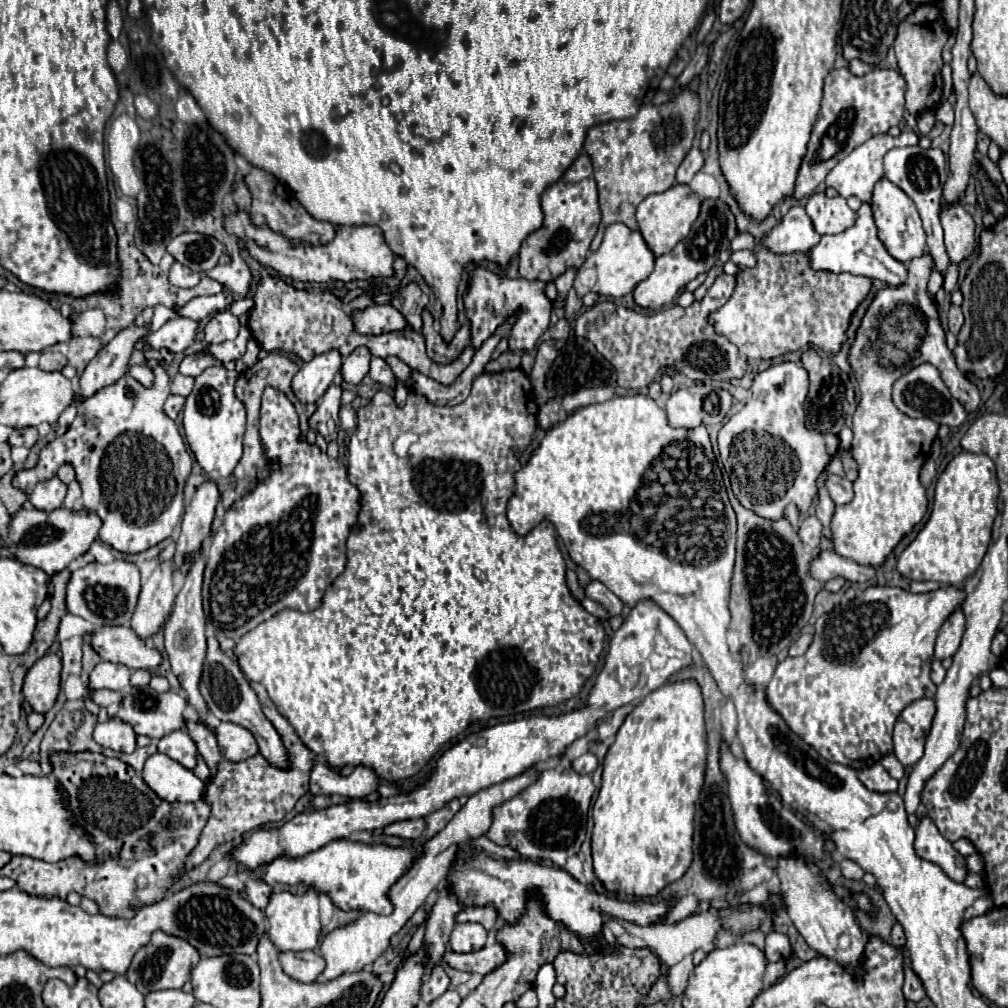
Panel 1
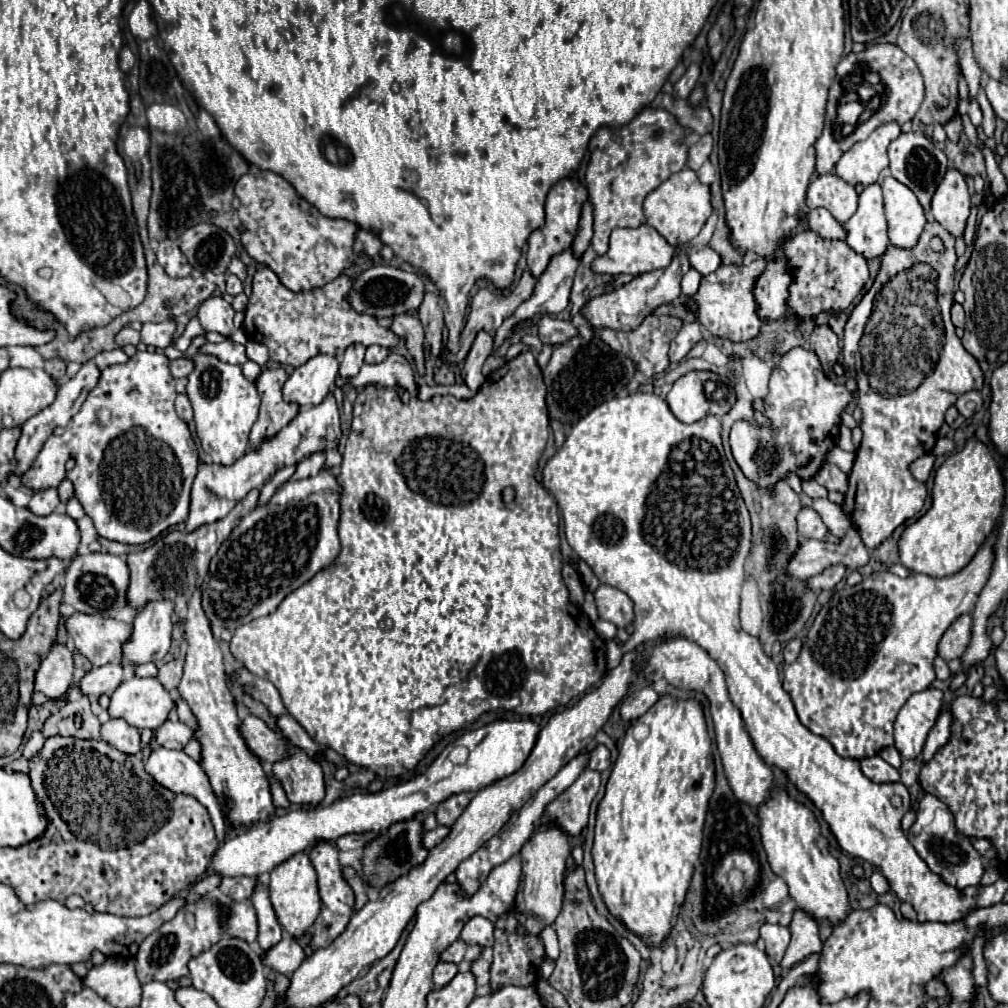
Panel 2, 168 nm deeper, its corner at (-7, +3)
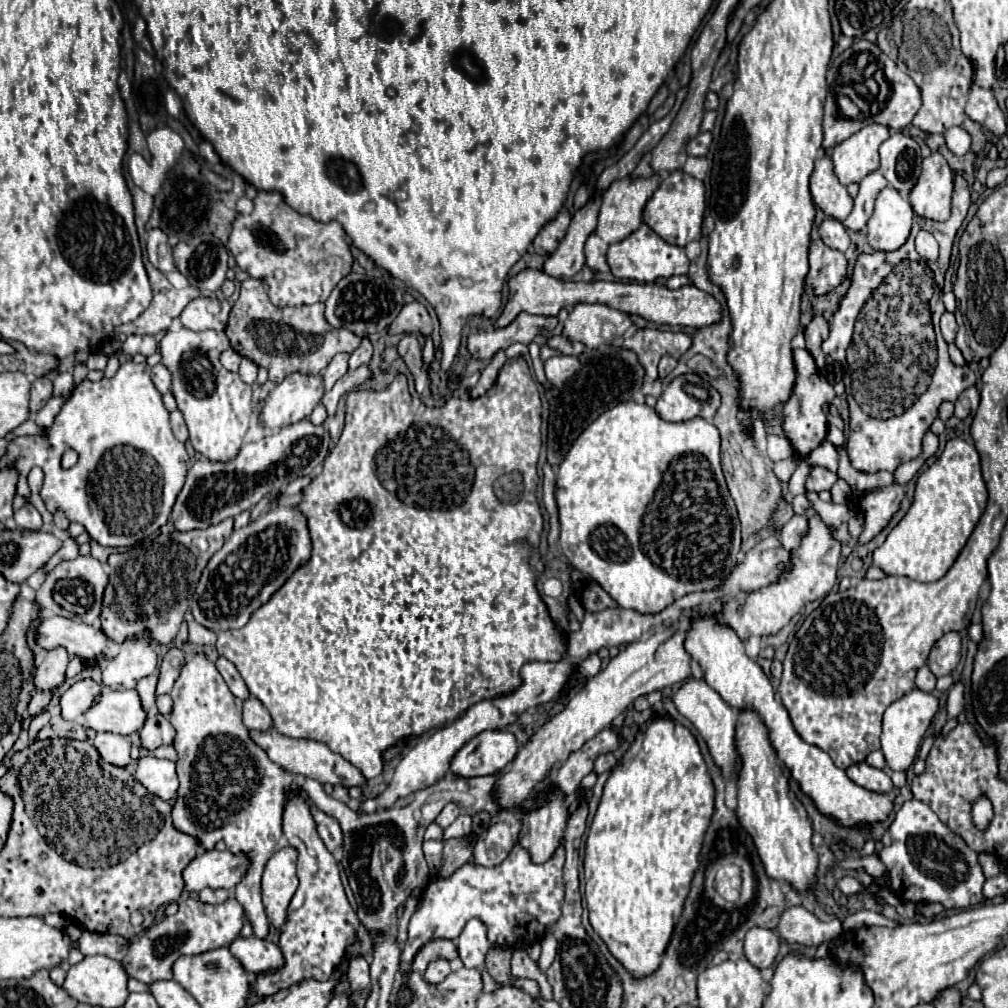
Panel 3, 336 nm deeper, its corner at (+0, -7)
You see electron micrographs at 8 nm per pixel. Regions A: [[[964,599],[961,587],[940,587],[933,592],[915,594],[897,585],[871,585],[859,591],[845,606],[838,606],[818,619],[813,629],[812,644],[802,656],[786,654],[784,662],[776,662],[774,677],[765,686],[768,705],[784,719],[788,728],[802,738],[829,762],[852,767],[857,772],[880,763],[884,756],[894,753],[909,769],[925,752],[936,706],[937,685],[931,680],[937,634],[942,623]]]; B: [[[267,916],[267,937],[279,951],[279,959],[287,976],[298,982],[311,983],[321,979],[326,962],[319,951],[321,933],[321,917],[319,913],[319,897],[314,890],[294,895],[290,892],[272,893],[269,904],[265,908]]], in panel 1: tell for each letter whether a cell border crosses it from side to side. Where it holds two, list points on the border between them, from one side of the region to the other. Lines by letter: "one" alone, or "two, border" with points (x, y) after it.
A: two, border (933, 699), (930, 697), (915, 699), (899, 713), (892, 731), (893, 752)
B: two, border (318, 949), (282, 951), (279, 953)

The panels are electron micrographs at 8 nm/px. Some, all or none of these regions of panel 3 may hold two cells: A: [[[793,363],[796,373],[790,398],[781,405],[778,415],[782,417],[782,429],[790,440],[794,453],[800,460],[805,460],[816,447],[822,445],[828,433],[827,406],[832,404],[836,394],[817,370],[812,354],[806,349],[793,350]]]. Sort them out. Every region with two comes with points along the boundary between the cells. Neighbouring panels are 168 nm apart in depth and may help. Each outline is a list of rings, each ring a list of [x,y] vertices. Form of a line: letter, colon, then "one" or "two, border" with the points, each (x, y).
A: one

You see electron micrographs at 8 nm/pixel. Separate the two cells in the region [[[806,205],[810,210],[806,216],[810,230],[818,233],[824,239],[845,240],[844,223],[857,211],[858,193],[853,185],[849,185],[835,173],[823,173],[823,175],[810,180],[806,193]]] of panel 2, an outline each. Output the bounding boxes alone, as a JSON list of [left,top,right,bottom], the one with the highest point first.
[[806,173,858,223],[806,207,846,240]]

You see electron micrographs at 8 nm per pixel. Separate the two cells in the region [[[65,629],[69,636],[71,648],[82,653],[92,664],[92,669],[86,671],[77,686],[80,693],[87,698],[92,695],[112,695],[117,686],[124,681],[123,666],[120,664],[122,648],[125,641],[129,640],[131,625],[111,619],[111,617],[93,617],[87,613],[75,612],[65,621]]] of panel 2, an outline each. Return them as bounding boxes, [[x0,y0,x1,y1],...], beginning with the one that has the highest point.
[[64,612,132,667],[77,662,124,698]]

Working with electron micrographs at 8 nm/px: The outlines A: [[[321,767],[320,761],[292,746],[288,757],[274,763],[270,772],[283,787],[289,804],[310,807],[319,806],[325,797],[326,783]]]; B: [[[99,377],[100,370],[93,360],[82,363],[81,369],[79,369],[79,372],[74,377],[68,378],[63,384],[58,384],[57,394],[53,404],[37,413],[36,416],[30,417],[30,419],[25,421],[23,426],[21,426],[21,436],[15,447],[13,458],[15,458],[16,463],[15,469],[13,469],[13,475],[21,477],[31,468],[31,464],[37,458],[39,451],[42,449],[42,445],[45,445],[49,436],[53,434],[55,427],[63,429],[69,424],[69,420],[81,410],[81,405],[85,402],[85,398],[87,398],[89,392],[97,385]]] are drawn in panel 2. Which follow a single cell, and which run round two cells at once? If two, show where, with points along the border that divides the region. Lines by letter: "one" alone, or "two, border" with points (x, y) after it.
A: one
B: one

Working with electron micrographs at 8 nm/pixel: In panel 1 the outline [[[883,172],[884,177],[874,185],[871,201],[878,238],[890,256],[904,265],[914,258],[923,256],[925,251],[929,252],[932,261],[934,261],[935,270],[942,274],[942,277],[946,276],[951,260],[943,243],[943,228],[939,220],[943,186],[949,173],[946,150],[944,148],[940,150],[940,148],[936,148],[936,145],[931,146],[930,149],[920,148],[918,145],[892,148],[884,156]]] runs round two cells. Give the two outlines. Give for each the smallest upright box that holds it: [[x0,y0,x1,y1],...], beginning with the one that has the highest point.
[[883,145,951,277],[871,177,927,265]]

